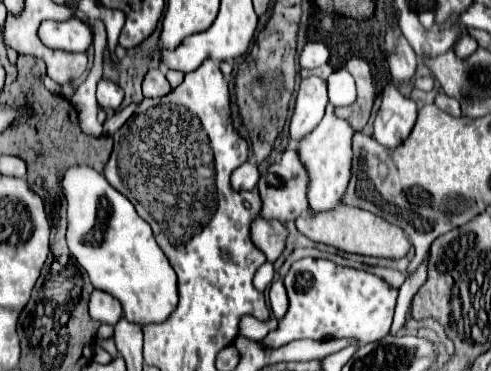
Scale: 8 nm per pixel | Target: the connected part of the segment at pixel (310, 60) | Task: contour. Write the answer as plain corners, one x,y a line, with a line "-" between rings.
308,42
298,56
298,64
302,68
316,68
326,62
328,62
328,48
322,42

